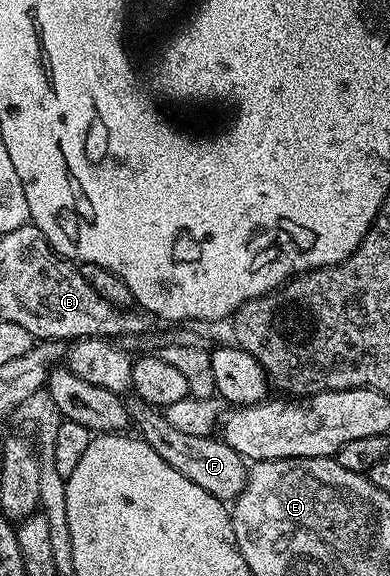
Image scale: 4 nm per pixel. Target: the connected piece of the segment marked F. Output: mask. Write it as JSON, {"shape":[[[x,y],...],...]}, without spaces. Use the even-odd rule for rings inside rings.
{"shape":[[[133,392],[122,396],[122,405],[124,410],[128,411],[131,423],[136,428],[138,426],[139,437],[152,446],[156,454],[164,459],[164,462],[183,474],[184,478],[195,482],[196,486],[200,486],[202,490],[208,491],[213,497],[223,502],[232,502],[242,492],[246,484],[247,463],[224,440],[211,435],[181,433],[171,426],[161,409],[145,402],[144,398],[140,398]]]}

